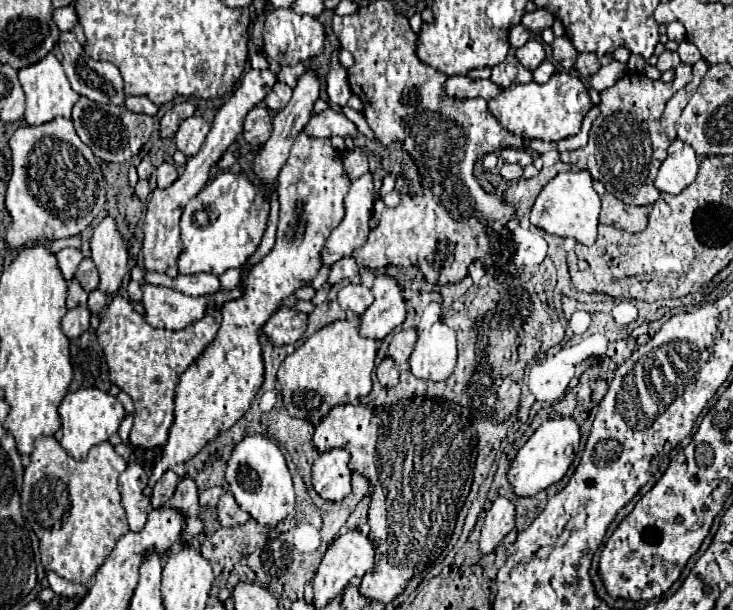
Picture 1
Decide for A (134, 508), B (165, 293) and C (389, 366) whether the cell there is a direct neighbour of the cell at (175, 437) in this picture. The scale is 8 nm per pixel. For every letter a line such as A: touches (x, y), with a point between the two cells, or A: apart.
A: touches (144, 488)
B: touches (234, 298)
C: apart

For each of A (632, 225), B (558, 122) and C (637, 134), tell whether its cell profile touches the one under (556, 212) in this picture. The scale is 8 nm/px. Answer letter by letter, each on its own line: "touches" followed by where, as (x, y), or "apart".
A: touches (599, 200)
B: apart
C: touches (586, 169)

